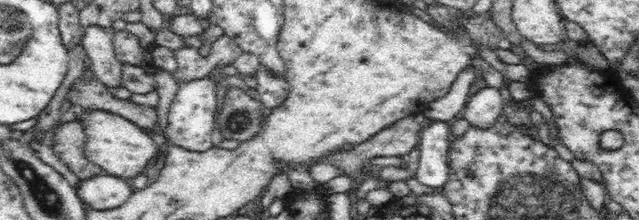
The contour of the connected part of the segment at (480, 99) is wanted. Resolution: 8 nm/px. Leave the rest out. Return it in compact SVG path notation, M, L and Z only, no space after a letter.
M486 86L469 98L460 117L469 122L471 127L491 128L501 116L503 106L503 96L498 89Z

